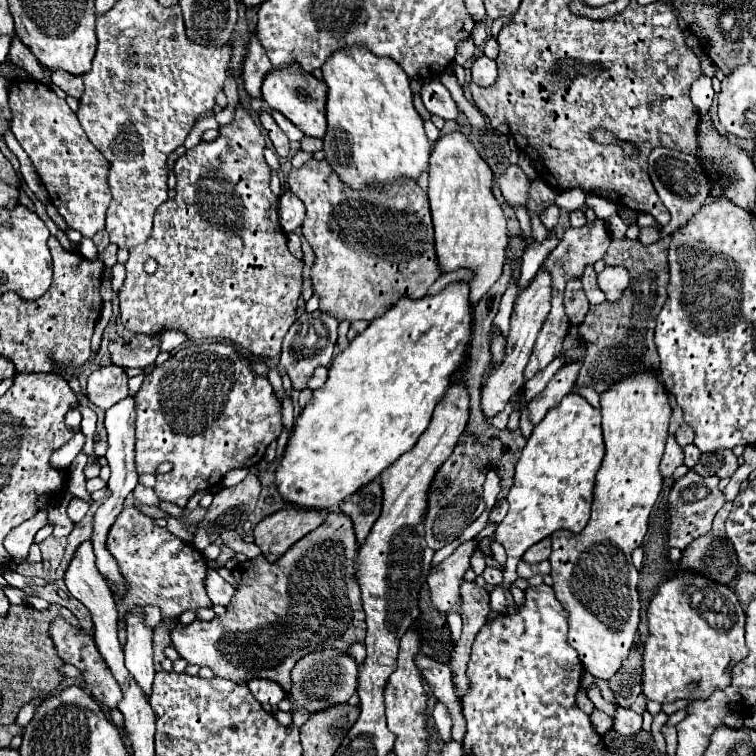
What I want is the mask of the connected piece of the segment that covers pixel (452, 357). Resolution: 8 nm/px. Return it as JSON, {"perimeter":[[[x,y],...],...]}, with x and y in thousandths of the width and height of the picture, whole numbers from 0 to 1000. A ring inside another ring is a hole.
{"perimeter":[[[607,372],[591,377],[575,393],[552,398],[530,396],[475,440],[462,459],[440,475],[430,509],[414,517],[411,530],[388,562],[372,612],[364,620],[364,644],[369,655],[396,673],[435,673],[491,639],[533,599],[546,594],[570,557],[573,538],[594,512],[597,496],[615,478],[623,425],[620,377]]]}

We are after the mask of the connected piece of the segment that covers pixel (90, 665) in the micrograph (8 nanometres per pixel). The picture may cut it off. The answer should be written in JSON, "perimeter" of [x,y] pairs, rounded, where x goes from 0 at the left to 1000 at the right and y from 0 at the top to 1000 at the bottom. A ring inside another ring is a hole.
{"perimeter":[[[75,816],[75,819],[70,819],[70,824],[67,824],[67,829],[65,829],[65,840],[67,840],[70,851],[73,851],[73,861],[75,861],[78,872],[83,872],[83,877],[99,880],[99,882],[107,888],[112,906],[120,911],[120,919],[123,919],[128,927],[134,927],[136,933],[142,933],[142,935],[155,935],[155,930],[160,927],[160,911],[157,911],[152,896],[147,893],[142,877],[134,872],[134,864],[128,861],[123,837],[115,837],[112,832],[97,829],[97,827],[89,824],[86,819]]]}

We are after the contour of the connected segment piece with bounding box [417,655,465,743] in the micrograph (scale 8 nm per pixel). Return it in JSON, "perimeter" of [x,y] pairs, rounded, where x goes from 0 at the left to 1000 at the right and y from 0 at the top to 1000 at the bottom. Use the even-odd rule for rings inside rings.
{"perimeter":[[[562,866],[552,869],[552,880],[562,896],[562,901],[567,903],[567,909],[573,911],[575,922],[591,933],[597,951],[599,951],[599,978],[604,983],[612,980],[615,975],[615,951],[610,943],[610,930],[604,927],[602,917],[599,917],[599,903],[597,903],[597,885],[589,877],[573,874]]]}

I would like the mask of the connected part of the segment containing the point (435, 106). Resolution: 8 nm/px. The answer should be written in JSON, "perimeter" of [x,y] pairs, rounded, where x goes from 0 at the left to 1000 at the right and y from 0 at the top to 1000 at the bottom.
{"perimeter":[[[570,104],[557,118],[557,134],[570,152],[581,152],[586,157],[604,157],[607,144],[597,131],[597,123],[581,104]]]}

